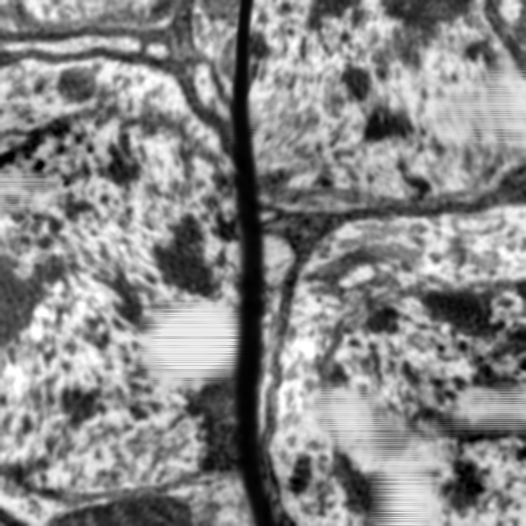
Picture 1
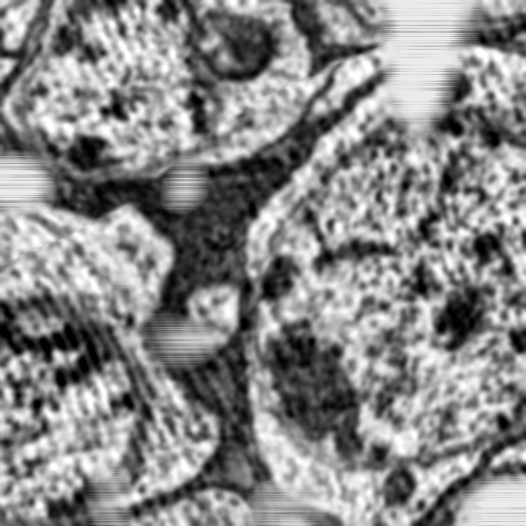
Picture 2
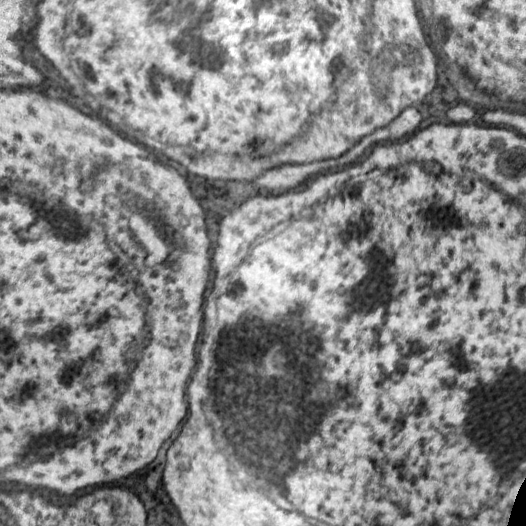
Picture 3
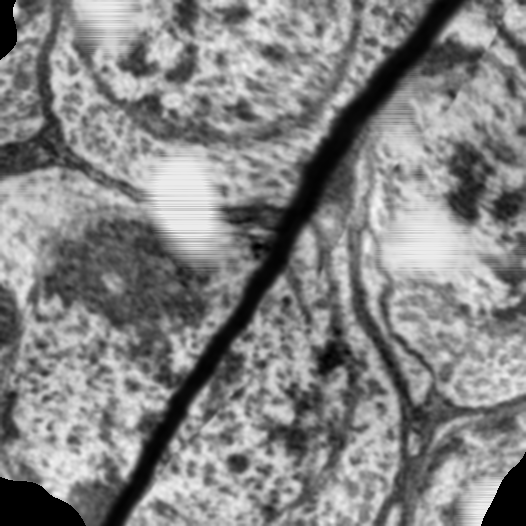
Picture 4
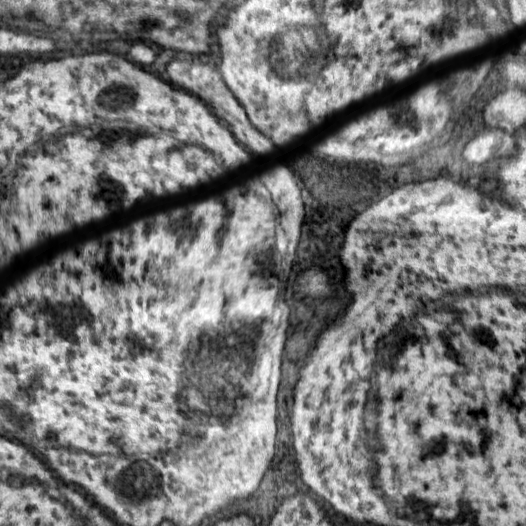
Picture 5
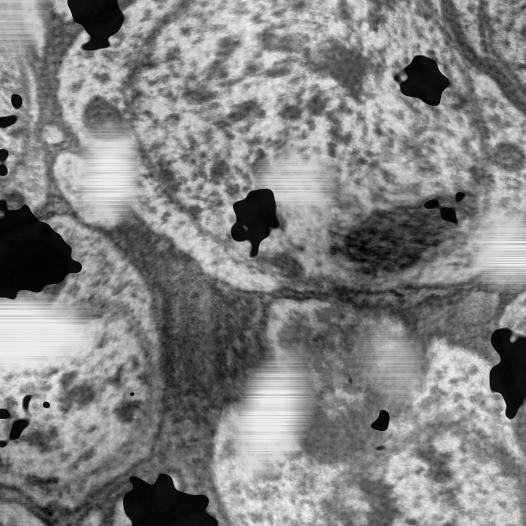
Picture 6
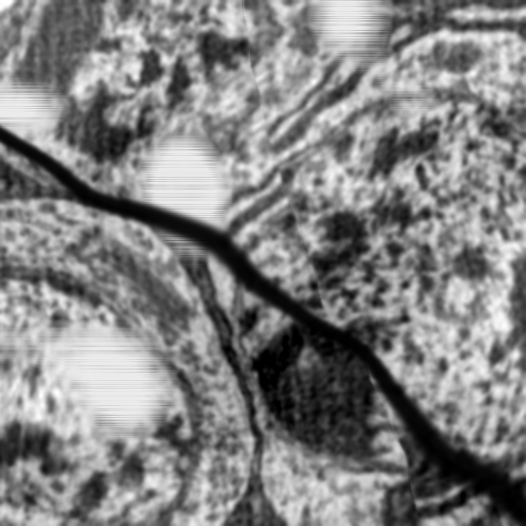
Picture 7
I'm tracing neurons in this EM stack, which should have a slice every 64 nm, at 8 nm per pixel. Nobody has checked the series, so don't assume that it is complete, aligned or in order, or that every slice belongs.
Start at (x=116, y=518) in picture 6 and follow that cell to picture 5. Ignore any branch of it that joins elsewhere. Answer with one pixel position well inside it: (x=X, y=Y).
(x=512, y=108)

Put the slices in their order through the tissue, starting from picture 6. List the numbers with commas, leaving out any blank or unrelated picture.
6, 2, 5, 4, 7, 3, 1

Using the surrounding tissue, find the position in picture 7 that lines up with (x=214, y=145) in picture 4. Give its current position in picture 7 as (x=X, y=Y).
(x=173, y=380)

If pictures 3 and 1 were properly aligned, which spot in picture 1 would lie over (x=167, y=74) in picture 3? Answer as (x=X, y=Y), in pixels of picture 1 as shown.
(x=396, y=122)

